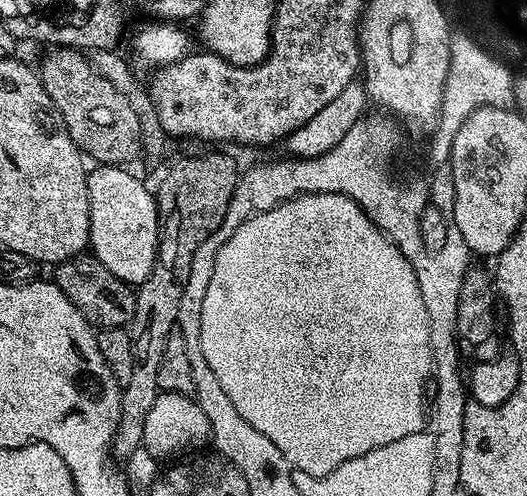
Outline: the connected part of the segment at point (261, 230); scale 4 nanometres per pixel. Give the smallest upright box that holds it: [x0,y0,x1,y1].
[200,193,436,477]

